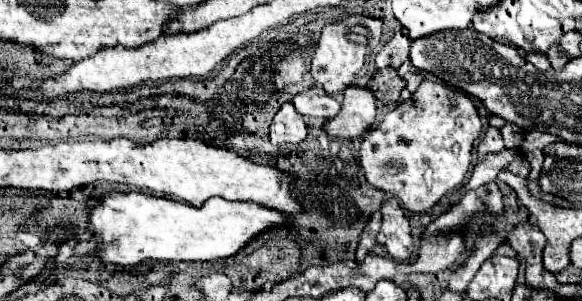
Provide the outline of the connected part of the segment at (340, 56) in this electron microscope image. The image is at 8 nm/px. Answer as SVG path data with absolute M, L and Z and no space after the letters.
M348 17L344 21L326 25L320 35L318 49L312 57L312 77L326 93L340 93L350 87L366 69L366 59L382 37L382 21L372 17Z

